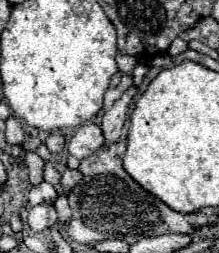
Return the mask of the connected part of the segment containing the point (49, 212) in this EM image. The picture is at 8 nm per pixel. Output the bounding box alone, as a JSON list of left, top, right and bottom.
[28,205,58,233]

